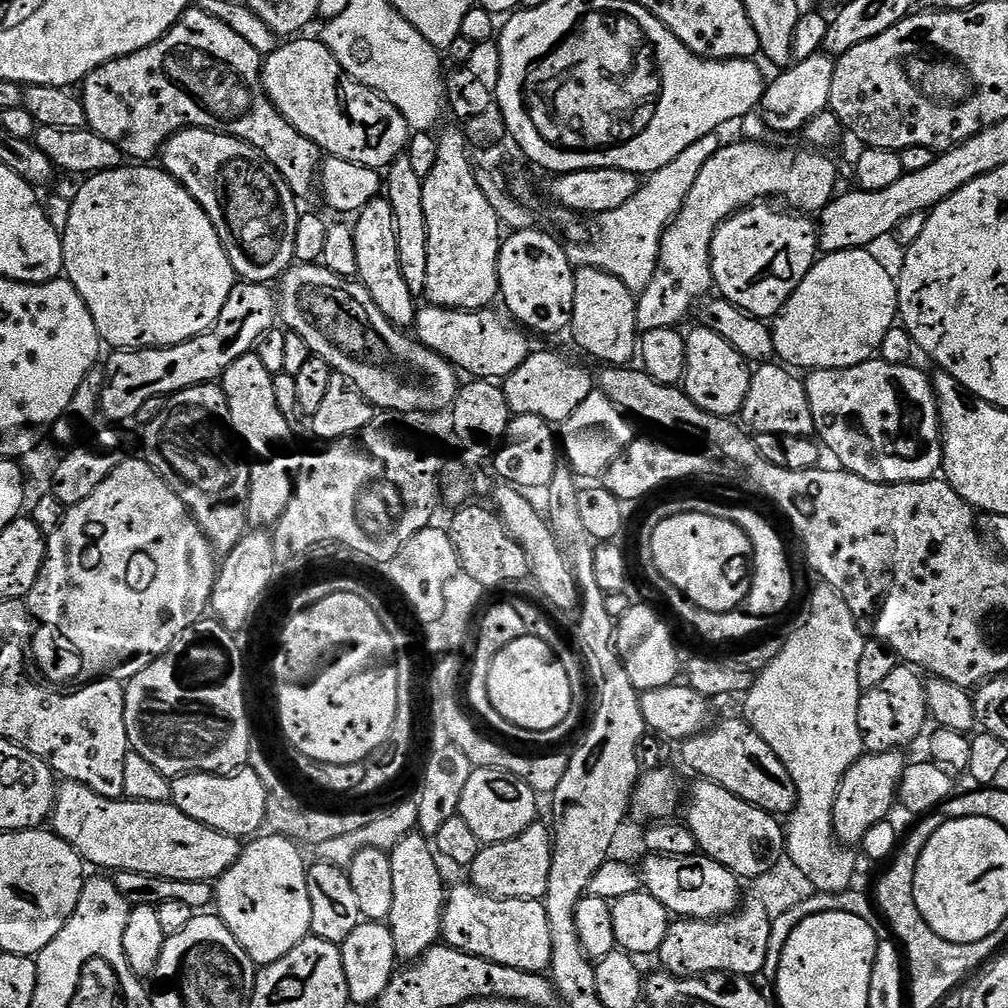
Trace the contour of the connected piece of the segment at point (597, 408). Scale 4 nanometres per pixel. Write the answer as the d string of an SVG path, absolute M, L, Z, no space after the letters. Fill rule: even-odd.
M594 390L559 429L563 459L577 477L603 477L605 470L632 445L633 440L637 439L638 432L632 429L631 423L633 424L633 421L618 405L610 402L604 392Z

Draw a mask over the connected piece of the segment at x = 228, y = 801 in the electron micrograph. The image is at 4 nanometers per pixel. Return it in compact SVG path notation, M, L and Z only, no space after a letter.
M247 766L230 776L219 776L213 772L187 772L185 776L175 777L172 780L171 803L182 810L182 814L194 818L194 822L222 830L222 834L252 838L265 827L266 786L262 786L259 771Z

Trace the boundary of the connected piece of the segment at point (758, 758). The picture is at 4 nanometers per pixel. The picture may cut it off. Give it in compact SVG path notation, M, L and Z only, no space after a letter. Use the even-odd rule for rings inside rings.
M739 719L713 723L707 730L683 741L679 745L680 756L690 771L697 772L697 777L730 790L730 794L758 806L764 812L771 812L777 818L787 817L796 809L794 778L790 778L790 770L782 766L778 754L766 746L747 719Z

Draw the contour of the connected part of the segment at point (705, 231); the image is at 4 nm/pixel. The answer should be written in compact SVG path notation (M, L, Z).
M744 140L741 144L725 143L718 150L718 154L714 154L714 158L710 158L710 162L706 162L706 166L702 166L698 179L694 181L694 186L690 186L690 194L686 196L682 210L672 219L668 229L662 234L656 273L654 278L650 278L644 291L639 293L636 301L637 329L641 333L646 333L659 328L676 328L691 312L693 315L697 305L714 288L712 283L714 234L718 230L718 226L725 224L740 209L768 198L764 196L784 196L785 202L788 203L785 205L804 214L819 214L824 211L826 205L833 200L837 192L836 164L830 157L823 156L820 152L783 152L780 148L759 144L756 140Z

